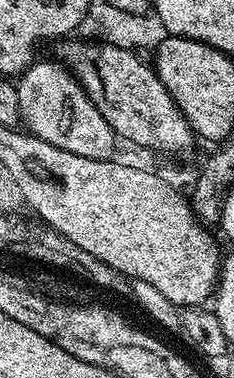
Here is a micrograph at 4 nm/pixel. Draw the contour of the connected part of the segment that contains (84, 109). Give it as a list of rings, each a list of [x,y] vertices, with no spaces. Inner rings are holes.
[[[54,59],[35,60],[17,78],[16,84],[20,95],[21,124],[33,136],[52,143],[52,147],[60,147],[64,151],[72,151],[72,155],[84,155],[88,159],[108,161],[115,156],[116,134],[65,64]]]

